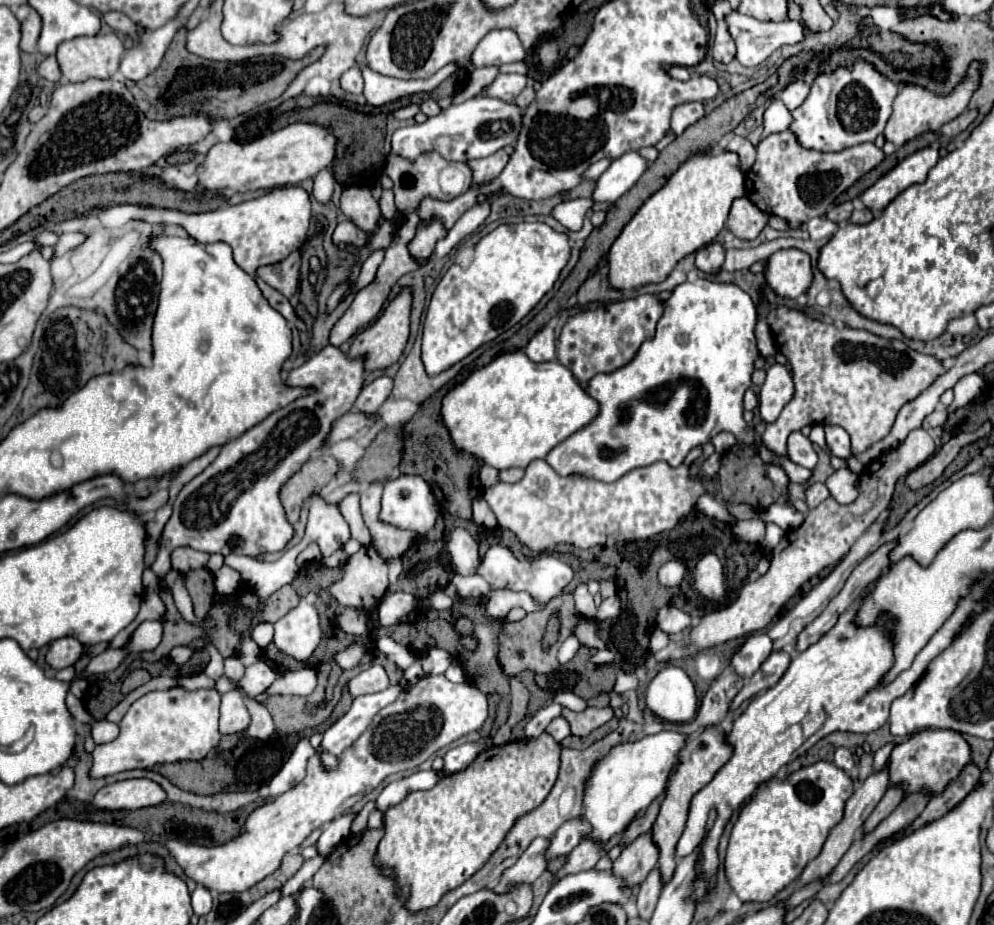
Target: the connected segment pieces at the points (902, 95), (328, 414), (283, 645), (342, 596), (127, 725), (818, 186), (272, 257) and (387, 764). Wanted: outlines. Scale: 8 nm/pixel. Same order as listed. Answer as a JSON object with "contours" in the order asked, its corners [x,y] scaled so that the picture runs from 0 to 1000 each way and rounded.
{"contours":[[[[984,69],[976,71],[974,84],[970,89],[966,89],[962,93],[962,102],[956,102],[956,104],[940,104],[938,99],[934,99],[926,93],[909,93],[899,108],[899,119],[897,119],[897,125],[891,134],[891,138],[889,138],[889,149],[899,154],[905,160],[913,151],[918,151],[934,141],[938,141],[938,143],[946,141],[952,132],[960,130],[974,117],[974,108],[976,108],[978,99],[982,97],[982,93],[984,93]]],[[[328,372],[322,381],[318,381],[310,391],[302,398],[294,400],[288,409],[290,417],[314,417],[318,424],[312,428],[300,430],[290,439],[274,445],[262,458],[239,471],[237,476],[223,482],[219,495],[195,519],[191,519],[175,541],[175,554],[163,573],[163,588],[153,612],[157,623],[167,623],[171,614],[171,599],[179,590],[191,590],[195,595],[203,595],[209,599],[245,599],[258,603],[266,597],[284,597],[288,595],[290,586],[296,582],[296,569],[288,560],[288,551],[282,541],[284,525],[312,497],[314,489],[322,486],[328,480],[328,474],[334,465],[334,458],[344,452],[358,435],[362,422],[366,419],[366,387],[352,387],[340,374]]],[[[300,653],[280,672],[276,672],[276,696],[298,714],[310,714],[322,696],[324,681],[320,662],[314,653]]],[[[366,590],[346,610],[346,623],[330,636],[340,655],[370,659],[390,638],[390,610],[374,592]]],[[[177,742],[165,748],[149,748],[127,770],[121,781],[121,796],[95,809],[91,839],[103,841],[135,830],[153,830],[181,822],[203,822],[223,798],[219,778],[221,750],[217,746],[187,746]]],[[[795,141],[775,145],[763,156],[759,179],[751,186],[751,214],[757,216],[771,231],[789,236],[795,246],[805,246],[819,234],[831,231],[841,214],[863,197],[871,186],[889,173],[889,164],[877,154],[851,160],[847,164],[821,164],[803,158]]],[[[286,201],[272,205],[262,214],[237,223],[225,223],[215,229],[185,231],[179,227],[155,227],[141,238],[179,242],[189,251],[189,255],[197,257],[199,262],[227,262],[235,270],[237,285],[256,298],[258,290],[284,283],[296,270],[296,266],[302,266],[302,262],[310,255],[312,236],[312,210],[302,201]]],[[[427,731],[384,765],[362,798],[340,817],[338,830],[326,830],[320,817],[310,822],[308,841],[274,867],[258,874],[247,886],[247,899],[225,915],[197,915],[167,910],[187,947],[215,964],[245,964],[278,943],[286,923],[300,917],[324,891],[350,878],[366,858],[372,858],[388,839],[412,832],[453,802],[483,789],[491,776],[489,752],[475,739],[457,739],[443,731]]]]}

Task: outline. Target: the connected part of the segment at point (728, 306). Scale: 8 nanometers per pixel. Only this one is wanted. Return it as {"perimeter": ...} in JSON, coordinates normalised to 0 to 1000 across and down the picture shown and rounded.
{"perimeter":[[[700,301],[700,303],[692,303],[684,309],[678,311],[676,320],[668,326],[668,339],[666,344],[662,346],[662,355],[660,355],[660,361],[658,365],[646,370],[644,378],[640,381],[640,385],[636,387],[636,391],[632,391],[630,396],[614,402],[614,404],[600,404],[592,417],[590,417],[590,424],[604,437],[604,445],[602,450],[590,458],[588,463],[584,463],[581,467],[577,467],[575,471],[571,471],[567,478],[563,478],[551,493],[549,493],[549,499],[563,512],[563,515],[575,515],[575,512],[584,512],[588,517],[596,517],[596,519],[602,519],[602,521],[620,521],[624,519],[628,512],[632,512],[634,508],[638,506],[644,506],[644,504],[654,504],[658,499],[672,499],[674,504],[684,504],[690,495],[690,491],[700,484],[700,482],[706,482],[710,478],[714,478],[714,474],[718,474],[720,469],[724,469],[726,465],[728,467],[736,467],[740,471],[742,478],[751,480],[751,482],[757,482],[761,480],[763,476],[763,469],[759,465],[757,458],[753,458],[748,454],[748,424],[757,417],[757,402],[759,402],[759,389],[763,387],[763,374],[761,374],[761,363],[759,363],[759,355],[761,355],[761,348],[763,348],[763,337],[761,337],[761,329],[757,326],[757,322],[740,307],[730,307],[730,305],[716,305],[716,303],[710,303],[710,301]]]}

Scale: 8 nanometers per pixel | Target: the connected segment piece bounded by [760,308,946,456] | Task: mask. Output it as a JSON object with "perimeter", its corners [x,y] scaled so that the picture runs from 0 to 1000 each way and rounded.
{"perimeter":[[[781,333],[775,339],[775,357],[779,363],[779,370],[787,383],[791,383],[795,398],[797,398],[797,409],[799,409],[799,430],[789,439],[787,448],[783,454],[775,456],[771,461],[771,467],[765,474],[765,480],[779,489],[781,493],[793,493],[793,471],[799,465],[805,465],[807,461],[817,461],[817,458],[841,458],[847,461],[855,474],[857,474],[857,489],[869,489],[873,482],[879,478],[887,476],[895,465],[901,454],[903,443],[924,430],[930,422],[938,417],[938,413],[952,402],[946,389],[934,383],[920,381],[918,376],[909,374],[907,370],[901,368],[891,368],[881,361],[875,361],[871,357],[859,357],[859,355],[847,355],[843,357],[837,350],[829,350],[825,346],[817,346],[807,337],[793,335],[793,333]]]}

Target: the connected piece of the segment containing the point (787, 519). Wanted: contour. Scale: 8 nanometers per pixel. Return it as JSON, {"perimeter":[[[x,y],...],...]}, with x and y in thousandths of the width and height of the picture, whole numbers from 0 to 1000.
{"perimeter":[[[777,545],[765,556],[765,562],[779,564],[793,577],[793,575],[807,569],[809,556],[805,556],[797,545]]]}

